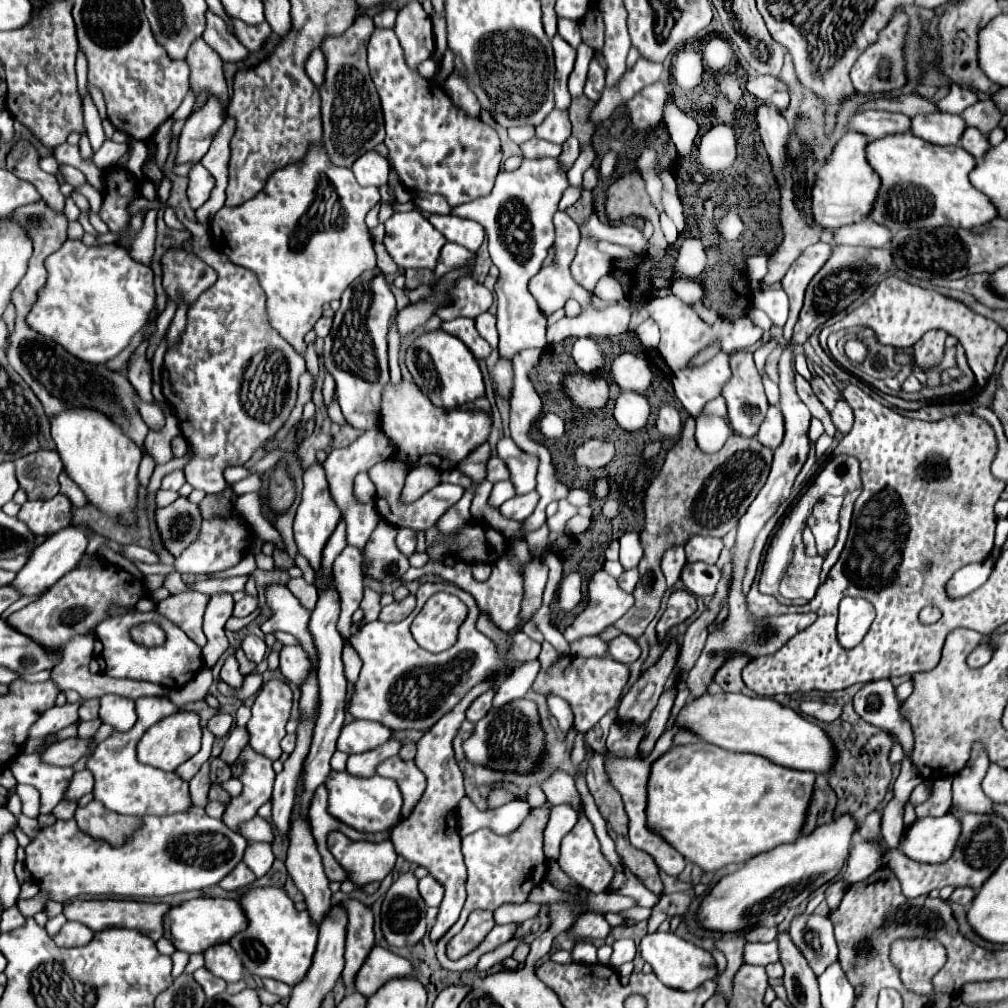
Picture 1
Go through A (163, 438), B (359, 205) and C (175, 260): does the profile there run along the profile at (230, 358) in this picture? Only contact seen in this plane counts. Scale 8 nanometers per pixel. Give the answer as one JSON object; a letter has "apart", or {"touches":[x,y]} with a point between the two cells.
{"A":{"touches":[173,414]},"B":{"touches":[260,285]},"C":{"touches":[209,266]}}

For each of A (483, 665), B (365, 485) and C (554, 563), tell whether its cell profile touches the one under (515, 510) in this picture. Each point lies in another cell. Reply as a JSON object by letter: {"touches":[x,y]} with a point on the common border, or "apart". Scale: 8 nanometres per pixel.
{"A":"apart","B":"apart","C":"apart"}

